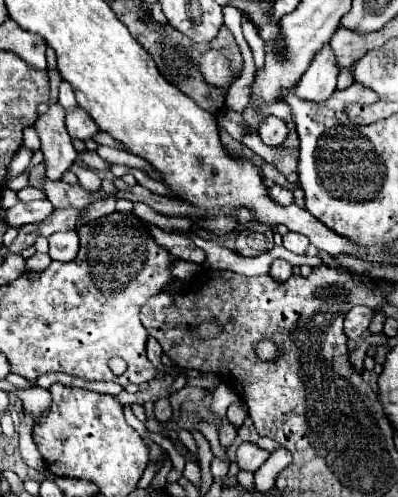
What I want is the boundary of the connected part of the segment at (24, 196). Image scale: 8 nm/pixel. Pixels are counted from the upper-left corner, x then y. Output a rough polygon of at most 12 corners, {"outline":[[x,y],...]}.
{"outline":[[35,188],[19,190],[17,196],[21,202],[43,200],[45,192]]}

